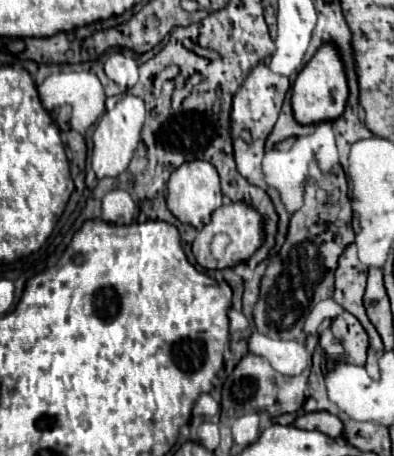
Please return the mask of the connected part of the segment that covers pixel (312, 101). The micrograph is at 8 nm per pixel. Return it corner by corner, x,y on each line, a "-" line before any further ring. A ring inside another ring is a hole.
325,42
293,82
291,104
295,118
299,124
319,124
325,120
335,120
337,114
345,110
347,98
349,98
349,86
347,86
347,74
341,54
333,42

